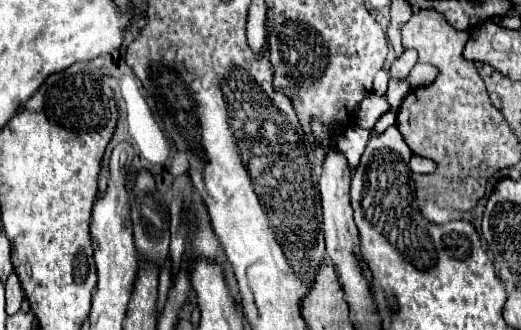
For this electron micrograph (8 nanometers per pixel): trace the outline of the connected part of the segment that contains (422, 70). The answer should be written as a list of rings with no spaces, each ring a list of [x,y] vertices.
[[[417,63],[407,81],[411,87],[421,87],[421,85],[429,85],[431,81],[435,81],[435,77],[437,77],[437,69],[433,65]]]

